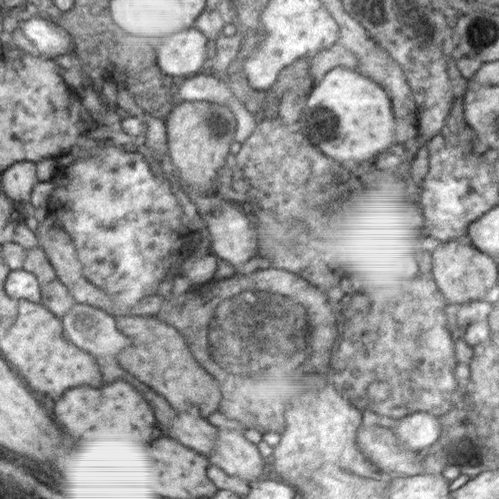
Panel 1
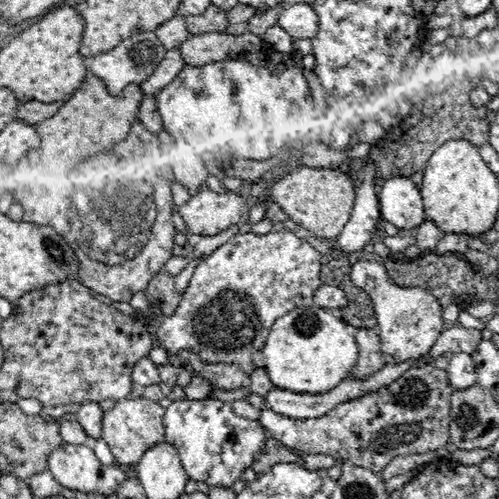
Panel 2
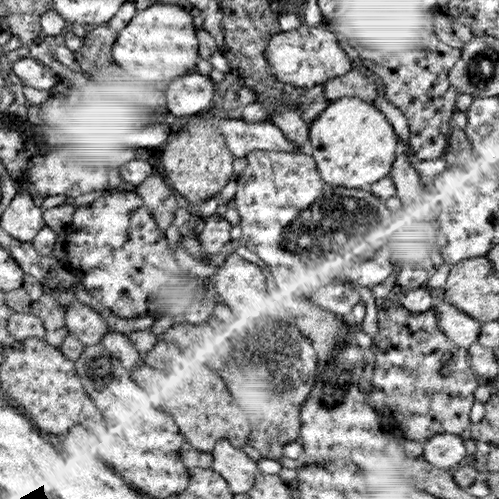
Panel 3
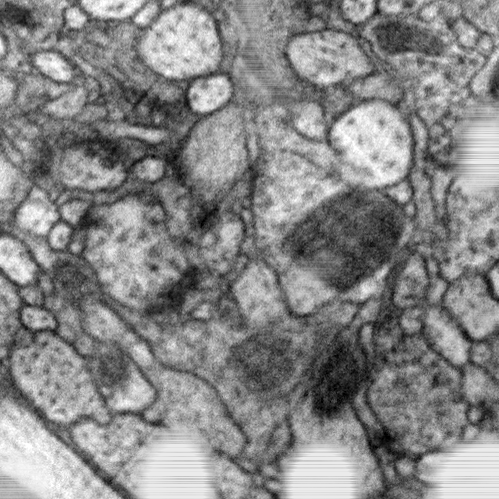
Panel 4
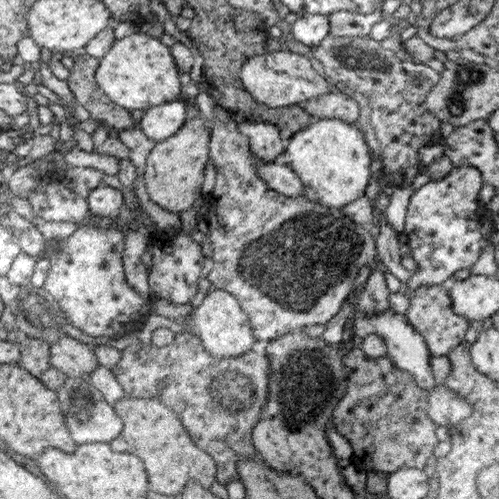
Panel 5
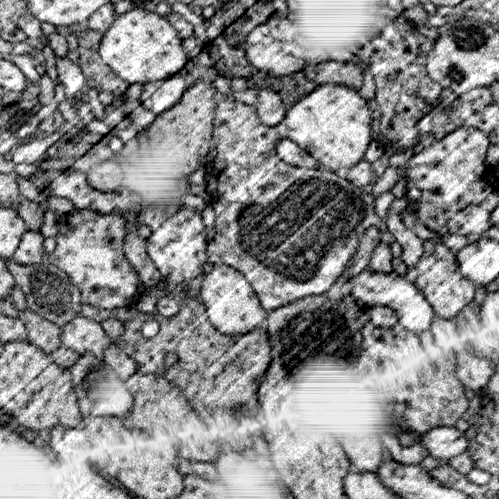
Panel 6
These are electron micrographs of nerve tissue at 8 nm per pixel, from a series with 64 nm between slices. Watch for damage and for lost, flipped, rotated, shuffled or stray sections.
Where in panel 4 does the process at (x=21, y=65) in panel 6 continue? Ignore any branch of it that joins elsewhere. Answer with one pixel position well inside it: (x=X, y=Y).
(x=70, y=104)

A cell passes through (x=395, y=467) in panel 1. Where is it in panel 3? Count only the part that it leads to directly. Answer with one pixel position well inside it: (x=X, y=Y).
(x=419, y=474)

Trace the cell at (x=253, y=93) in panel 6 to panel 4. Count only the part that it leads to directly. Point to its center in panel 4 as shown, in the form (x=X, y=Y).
(x=306, y=119)

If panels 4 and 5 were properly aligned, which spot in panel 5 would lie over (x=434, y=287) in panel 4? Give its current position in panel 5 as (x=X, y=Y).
(x=396, y=306)

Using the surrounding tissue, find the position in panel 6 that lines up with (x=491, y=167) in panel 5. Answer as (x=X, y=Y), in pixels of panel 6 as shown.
(x=493, y=131)

